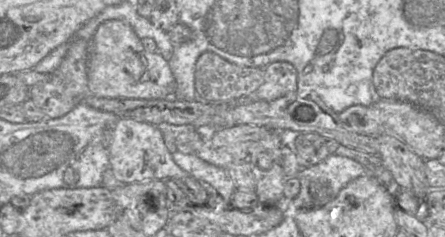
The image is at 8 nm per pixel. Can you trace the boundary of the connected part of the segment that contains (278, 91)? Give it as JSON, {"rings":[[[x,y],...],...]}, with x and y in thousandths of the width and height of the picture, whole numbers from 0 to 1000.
{"rings":[[[616,262],[593,287],[591,350],[557,401],[571,426],[611,426],[667,380],[670,312],[663,283],[647,262]]]}

